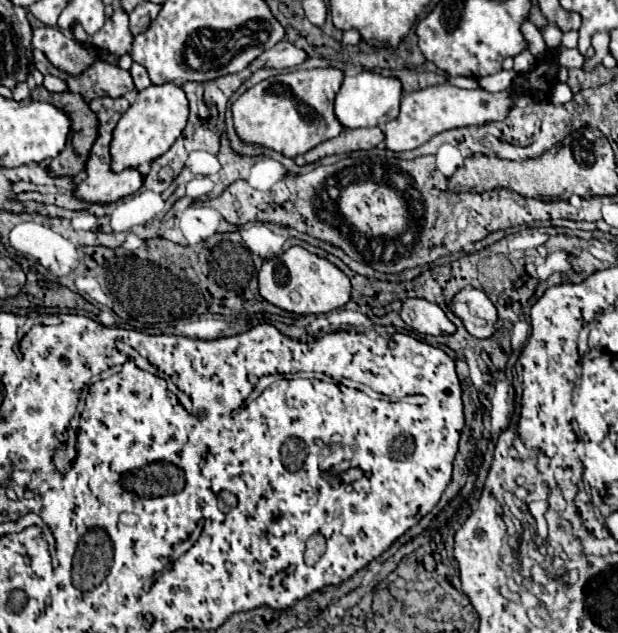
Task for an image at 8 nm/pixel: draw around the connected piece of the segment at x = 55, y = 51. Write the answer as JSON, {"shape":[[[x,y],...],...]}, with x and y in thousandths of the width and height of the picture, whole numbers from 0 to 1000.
{"shape":[[[68,39],[52,46],[52,71],[65,77],[87,106],[117,122],[133,118],[152,96],[165,93],[165,77],[149,71],[149,65],[129,68],[110,62],[94,43]]]}

